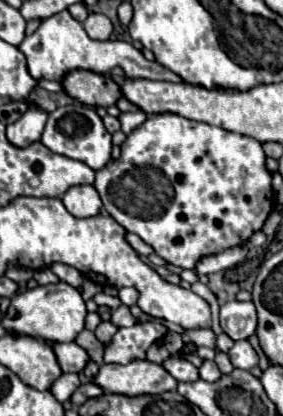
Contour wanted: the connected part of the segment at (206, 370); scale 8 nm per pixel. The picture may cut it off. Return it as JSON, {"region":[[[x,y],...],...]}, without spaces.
{"region":[[[203,360],[201,368],[199,368],[199,374],[201,374],[201,378],[207,380],[207,382],[215,382],[215,380],[219,380],[219,376],[221,376],[221,372],[219,372],[219,368],[217,368],[217,364],[215,364],[213,360]]]}

